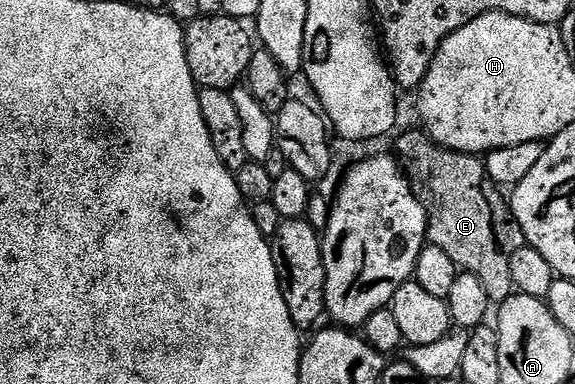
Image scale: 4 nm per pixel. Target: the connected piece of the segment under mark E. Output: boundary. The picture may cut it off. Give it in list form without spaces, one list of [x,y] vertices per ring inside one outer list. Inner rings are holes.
[[[418,128],[406,130],[399,136],[396,158],[410,182],[410,189],[426,207],[426,237],[429,245],[441,248],[455,262],[459,271],[476,276],[476,280],[480,280],[480,285],[484,287],[484,292],[488,292],[492,304],[500,304],[510,298],[515,293],[512,271],[508,268],[510,256],[505,255],[496,244],[492,211],[482,191],[482,187],[488,182],[483,159],[477,154],[461,154],[437,146],[429,134]]]

